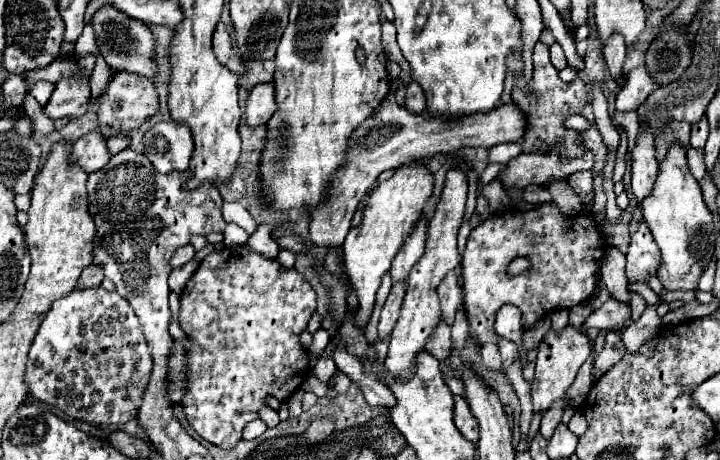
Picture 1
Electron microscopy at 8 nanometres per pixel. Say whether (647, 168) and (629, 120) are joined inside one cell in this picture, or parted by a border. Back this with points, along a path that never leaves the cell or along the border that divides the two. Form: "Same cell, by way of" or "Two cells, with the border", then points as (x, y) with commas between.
Two cells, with the border (631, 163), (633, 161), (632, 151), (636, 146), (640, 126)

